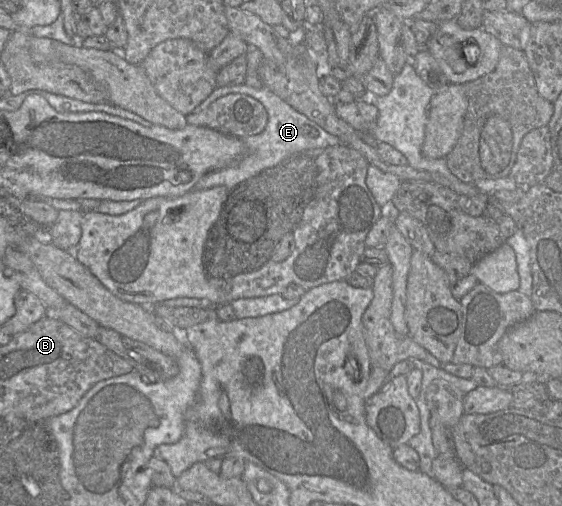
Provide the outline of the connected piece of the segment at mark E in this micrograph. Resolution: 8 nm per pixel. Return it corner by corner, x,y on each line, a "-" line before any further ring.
246,84
223,87
217,86
193,112
197,113
205,110
212,102
222,96
237,93
249,95
258,100
265,107
268,114
267,125
261,133
242,139
246,148
246,153
238,162
227,168
205,174
194,185
193,190
206,190
216,186
224,186
227,189
232,190
244,181
256,176
265,169
274,167
294,154
304,152
317,155
325,148
341,143
337,136
327,132
265,86
259,89
250,87

